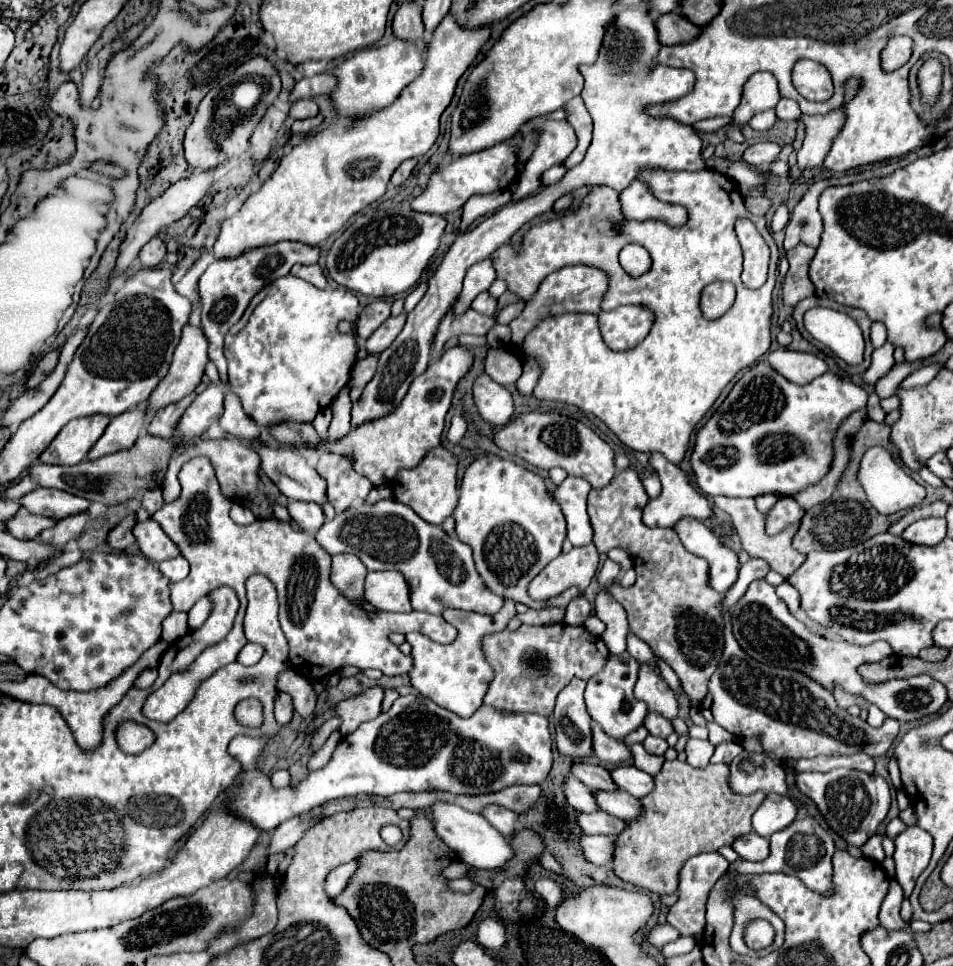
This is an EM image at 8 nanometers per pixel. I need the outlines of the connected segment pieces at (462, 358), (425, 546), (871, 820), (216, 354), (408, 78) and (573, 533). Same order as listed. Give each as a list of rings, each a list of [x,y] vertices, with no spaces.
[[[464,347],[446,349],[436,361],[428,365],[424,375],[416,377],[404,403],[388,415],[388,429],[354,429],[342,441],[326,445],[330,451],[340,455],[352,453],[356,459],[356,471],[362,473],[372,481],[372,485],[386,485],[390,483],[398,471],[414,469],[426,457],[426,453],[440,445],[440,435],[444,429],[444,417],[450,409],[452,393],[458,381],[472,365],[472,353]]]
[[[384,499],[374,505],[356,505],[344,513],[338,513],[332,521],[326,521],[322,525],[322,529],[316,533],[316,541],[328,555],[354,553],[366,565],[368,571],[400,571],[410,585],[410,595],[412,595],[410,601],[412,601],[414,611],[436,615],[436,613],[442,613],[444,607],[454,607],[462,611],[494,615],[504,605],[504,599],[488,591],[488,587],[480,579],[478,571],[474,569],[472,549],[466,543],[462,543],[456,537],[446,535],[442,527],[430,527],[410,507],[402,505],[396,499]]]
[[[834,769],[828,773],[800,773],[796,777],[796,787],[802,795],[810,797],[820,815],[826,819],[828,827],[840,835],[850,847],[862,847],[872,835],[876,835],[878,825],[890,807],[890,787],[880,775],[868,775],[854,769]]]
[[[280,241],[274,245],[266,245],[266,247],[258,247],[258,249],[250,249],[244,255],[236,257],[236,259],[220,259],[214,261],[204,275],[200,277],[200,297],[204,303],[202,309],[202,329],[204,335],[208,337],[210,349],[210,361],[218,367],[220,379],[224,383],[228,383],[228,367],[226,367],[226,359],[222,353],[224,347],[224,335],[230,331],[232,325],[238,323],[238,319],[242,317],[242,313],[246,311],[248,303],[252,301],[252,297],[268,283],[272,283],[278,277],[284,277],[290,273],[290,269],[296,263],[302,265],[312,265],[318,263],[320,257],[320,247],[310,247],[306,243],[298,243],[298,241]]]
[[[394,39],[384,47],[358,51],[350,59],[342,61],[334,69],[338,77],[338,87],[336,91],[330,93],[334,107],[338,111],[338,117],[366,115],[368,111],[376,111],[380,107],[390,105],[400,95],[400,91],[422,73],[424,49],[426,49],[424,39],[420,43],[408,43],[402,39]]]
[[[566,477],[564,483],[554,491],[566,523],[568,523],[568,541],[574,547],[584,547],[592,543],[592,527],[586,513],[586,497],[590,493],[590,483],[582,477]]]

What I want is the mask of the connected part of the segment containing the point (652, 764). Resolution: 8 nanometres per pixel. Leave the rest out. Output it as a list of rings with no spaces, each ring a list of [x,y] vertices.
[[[640,743],[632,745],[630,751],[632,751],[632,757],[634,757],[634,765],[636,765],[638,769],[642,769],[642,771],[646,771],[646,773],[650,773],[650,775],[656,775],[656,773],[660,771],[660,767],[662,767],[662,763],[664,763],[664,757],[650,755]]]

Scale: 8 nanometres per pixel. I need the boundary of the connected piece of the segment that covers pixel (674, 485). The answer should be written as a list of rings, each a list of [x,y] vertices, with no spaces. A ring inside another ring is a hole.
[[[652,453],[650,464],[662,481],[662,493],[660,493],[660,497],[649,501],[643,509],[642,519],[648,527],[674,527],[674,523],[680,517],[694,517],[694,519],[702,521],[712,515],[712,511],[708,507],[708,499],[704,495],[700,495],[698,491],[694,491],[694,487],[686,479],[684,471],[680,471],[677,465],[664,459],[660,453]]]

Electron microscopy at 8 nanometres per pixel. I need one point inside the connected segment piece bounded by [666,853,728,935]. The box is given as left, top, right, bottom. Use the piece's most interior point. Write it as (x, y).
(699, 874)

